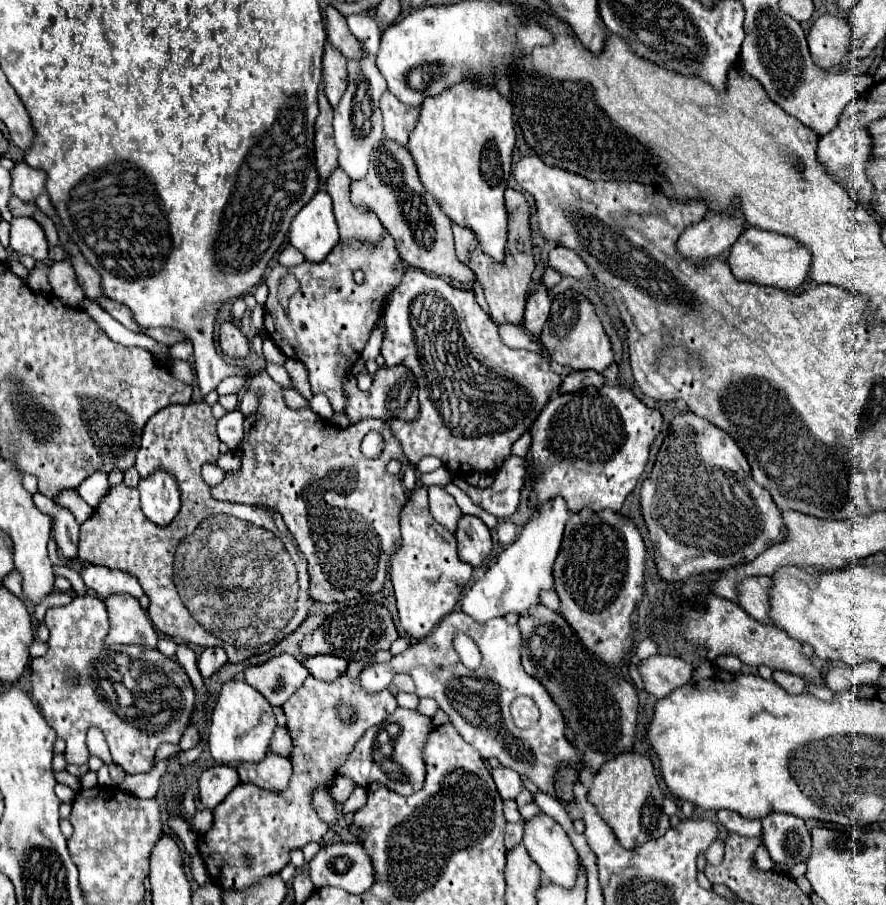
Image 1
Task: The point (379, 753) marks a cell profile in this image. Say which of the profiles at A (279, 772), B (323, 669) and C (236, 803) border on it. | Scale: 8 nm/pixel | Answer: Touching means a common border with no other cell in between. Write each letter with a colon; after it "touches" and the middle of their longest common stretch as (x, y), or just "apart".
A: apart
B: apart
C: touches (360, 738)

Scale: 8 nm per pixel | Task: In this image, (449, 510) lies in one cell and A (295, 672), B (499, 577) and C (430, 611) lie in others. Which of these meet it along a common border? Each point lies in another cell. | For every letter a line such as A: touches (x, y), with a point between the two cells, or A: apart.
A: apart
B: apart
C: touches (432, 514)

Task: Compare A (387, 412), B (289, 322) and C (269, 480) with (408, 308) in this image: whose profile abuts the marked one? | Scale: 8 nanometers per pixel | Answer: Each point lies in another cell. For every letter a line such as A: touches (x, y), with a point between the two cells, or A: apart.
A: touches (417, 392)
B: touches (401, 279)
C: touches (396, 439)

